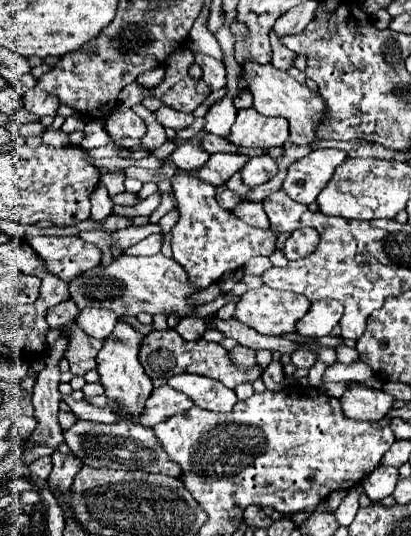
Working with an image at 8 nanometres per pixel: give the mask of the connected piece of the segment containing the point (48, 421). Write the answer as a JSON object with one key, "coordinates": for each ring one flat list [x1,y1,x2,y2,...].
{"coordinates":[[60,336,60,340,48,348,44,360,46,360,46,368,38,374,36,384,34,384,34,394,32,394,32,404,34,404,34,418,36,418,36,430,30,434,30,442,40,444,40,446,48,446,58,450,58,446,64,442,62,436,62,428,58,424,58,404,62,400,60,392,58,392,58,384,60,384,60,372,58,372,58,362,64,354,64,336]]}

